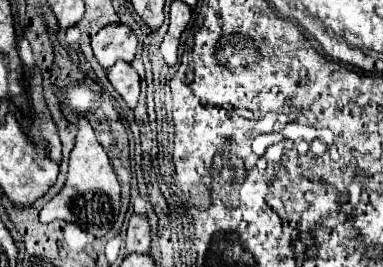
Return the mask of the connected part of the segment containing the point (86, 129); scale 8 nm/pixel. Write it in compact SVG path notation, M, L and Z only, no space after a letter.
M79 119L77 123L77 139L75 139L75 147L71 151L71 159L69 159L69 175L65 181L63 191L53 197L43 209L39 219L43 223L49 223L53 219L63 219L69 223L75 223L77 227L81 227L87 233L93 233L95 237L103 237L115 223L117 215L119 215L119 181L115 177L115 171L109 165L109 157L103 151L103 147L99 145L91 125L87 119Z

